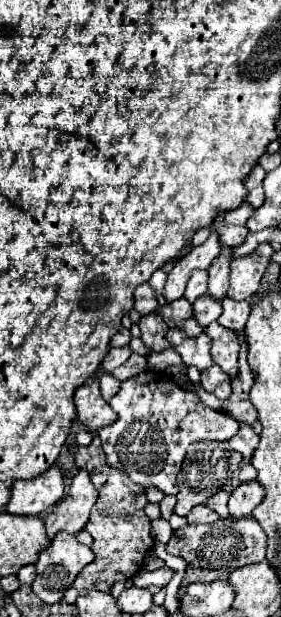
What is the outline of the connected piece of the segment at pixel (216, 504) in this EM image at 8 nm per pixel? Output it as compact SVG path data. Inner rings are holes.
M218 491L216 495L212 495L212 497L208 499L208 507L210 507L212 511L216 511L220 517L228 517L228 515L230 515L230 513L228 513L228 497L230 497L228 491Z

